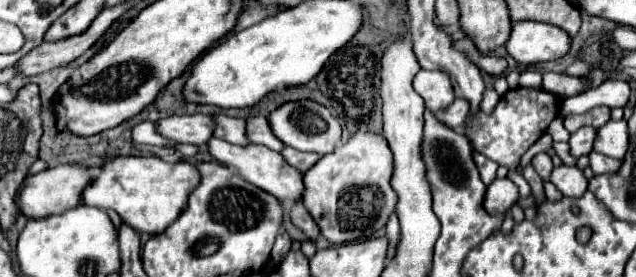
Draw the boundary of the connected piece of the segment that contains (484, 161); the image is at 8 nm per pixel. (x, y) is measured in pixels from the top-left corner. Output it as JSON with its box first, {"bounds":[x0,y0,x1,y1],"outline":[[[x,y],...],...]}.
{"bounds":[472,152,498,186],"outline":[[[474,152],[472,156],[474,156],[474,162],[476,162],[478,170],[480,170],[480,178],[482,178],[482,182],[488,186],[488,184],[496,178],[498,164],[496,164],[496,162],[490,162],[486,156],[482,156],[482,154],[478,154],[478,152]]]}

